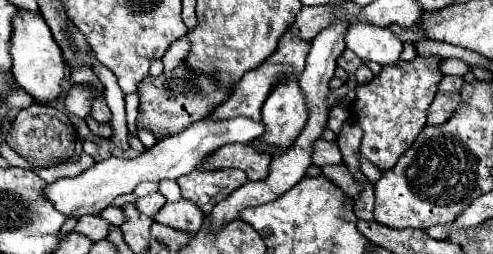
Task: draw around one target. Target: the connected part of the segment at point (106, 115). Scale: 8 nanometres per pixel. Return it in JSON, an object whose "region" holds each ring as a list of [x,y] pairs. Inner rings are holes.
{"region":[[[99,96],[93,100],[93,112],[91,112],[91,118],[95,118],[99,124],[107,124],[111,120],[111,110],[109,106],[105,104],[105,98]]]}

